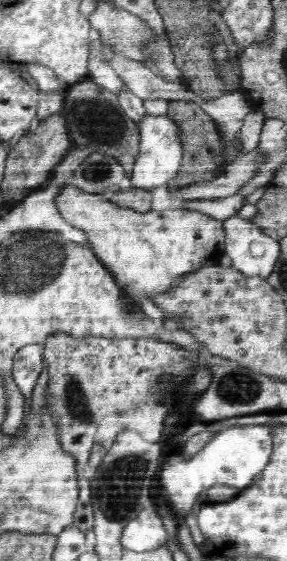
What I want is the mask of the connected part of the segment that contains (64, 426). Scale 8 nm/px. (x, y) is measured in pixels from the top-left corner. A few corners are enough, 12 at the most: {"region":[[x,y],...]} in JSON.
{"region":[[55,332],[49,415],[76,460],[71,525],[95,539],[88,462],[108,415],[175,400],[199,353]]}

